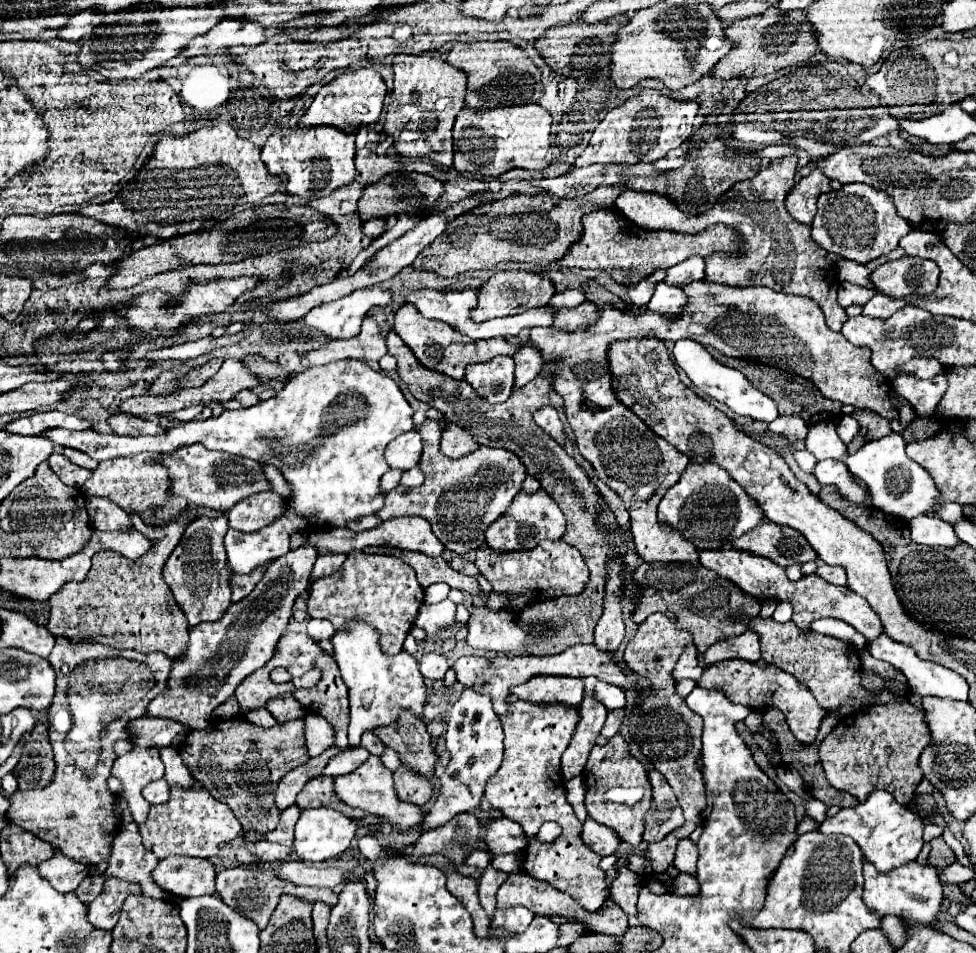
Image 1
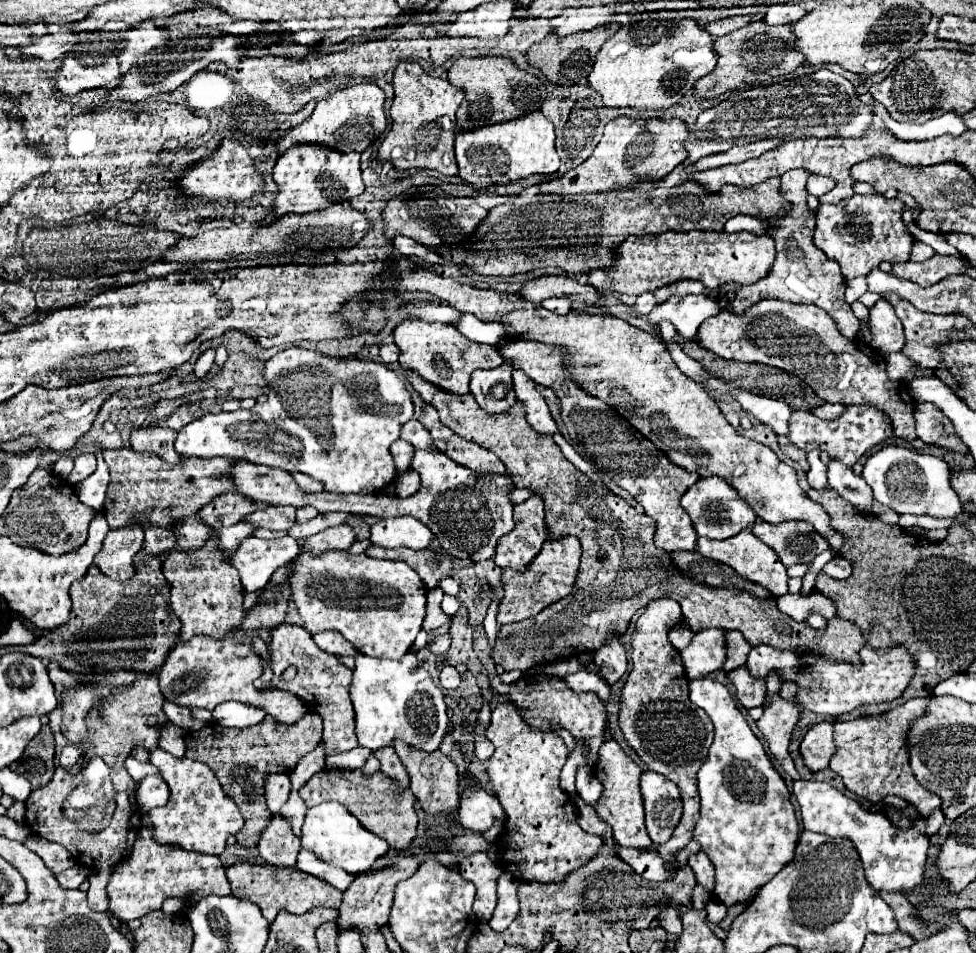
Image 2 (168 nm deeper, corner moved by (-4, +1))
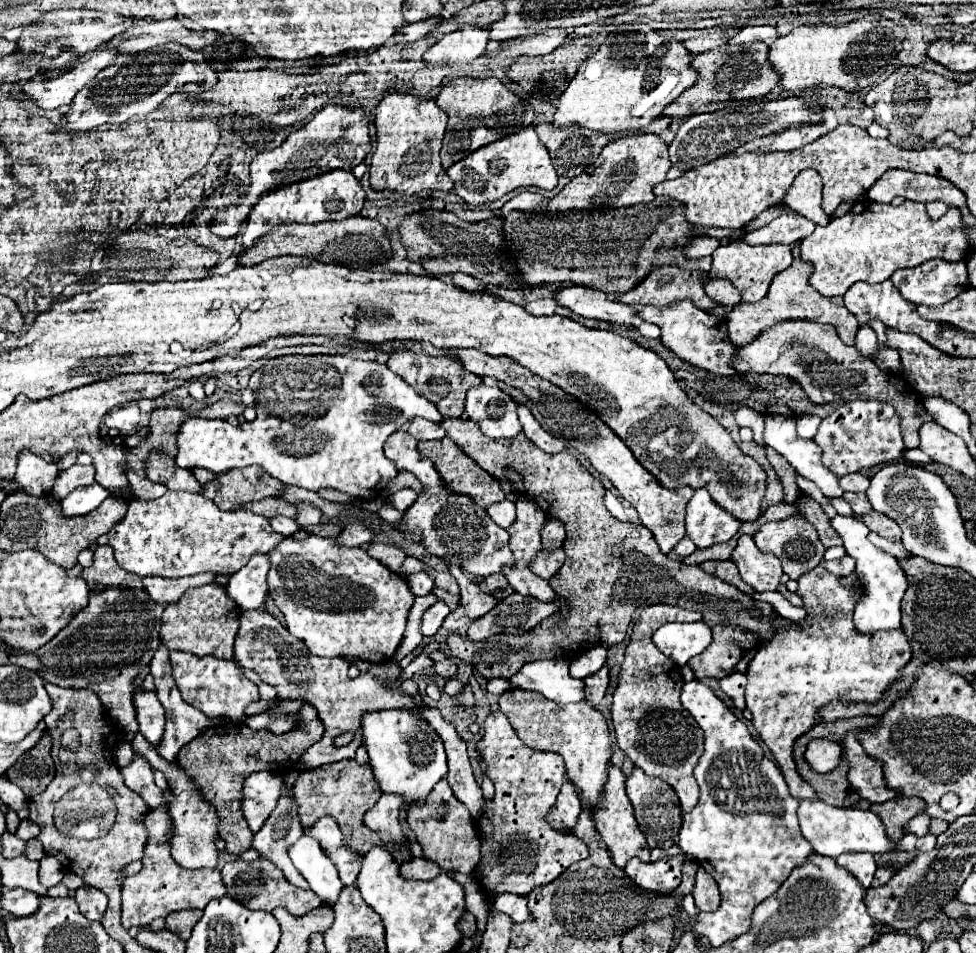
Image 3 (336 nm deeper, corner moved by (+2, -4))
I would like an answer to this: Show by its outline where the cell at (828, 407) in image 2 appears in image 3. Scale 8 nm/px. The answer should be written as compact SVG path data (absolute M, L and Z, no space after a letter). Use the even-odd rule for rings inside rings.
M800 416L796 420L796 430L802 438L814 438L820 422L822 422L820 416Z

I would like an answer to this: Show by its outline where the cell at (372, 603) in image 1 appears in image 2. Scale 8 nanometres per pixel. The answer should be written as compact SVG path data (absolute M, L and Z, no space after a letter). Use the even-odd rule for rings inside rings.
M326 551L320 555L302 553L292 559L290 565L290 589L296 611L304 621L304 629L310 635L316 635L326 629L334 629L344 635L360 653L368 657L386 657L386 659L400 659L406 655L422 629L424 621L424 605L426 605L426 591L424 583L420 581L418 573L402 563L402 561L388 561L388 559L372 559L366 553L350 555L346 551Z

